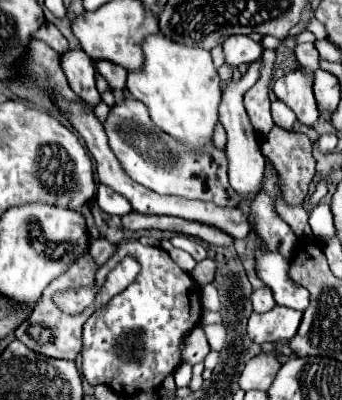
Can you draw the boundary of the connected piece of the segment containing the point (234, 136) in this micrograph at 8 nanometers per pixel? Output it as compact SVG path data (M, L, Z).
M253 63L253 65L249 65L247 75L243 75L239 81L229 81L227 87L223 89L221 103L219 103L219 121L223 123L223 127L227 131L229 181L233 185L233 189L239 191L243 197L253 197L259 191L259 185L263 179L263 167L265 167L265 157L259 151L255 129L253 129L253 125L245 113L245 107L243 107L243 93L249 87L253 87L255 81L259 79L259 67L261 67L261 63Z

